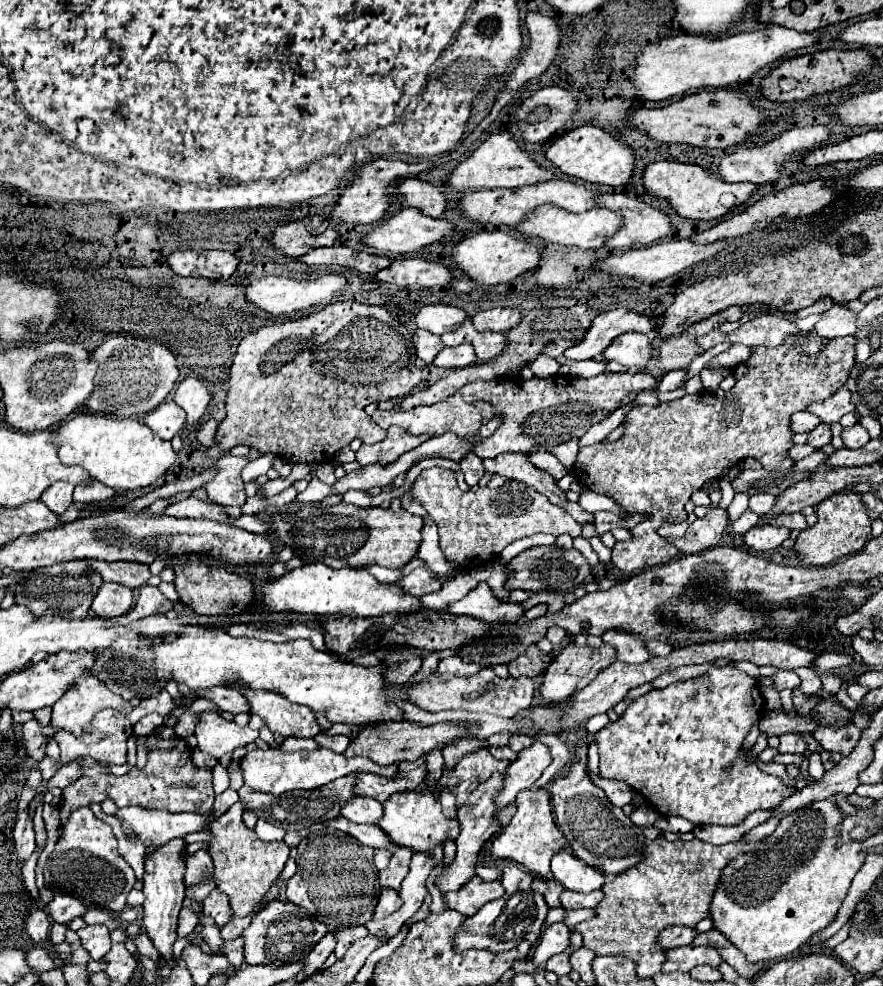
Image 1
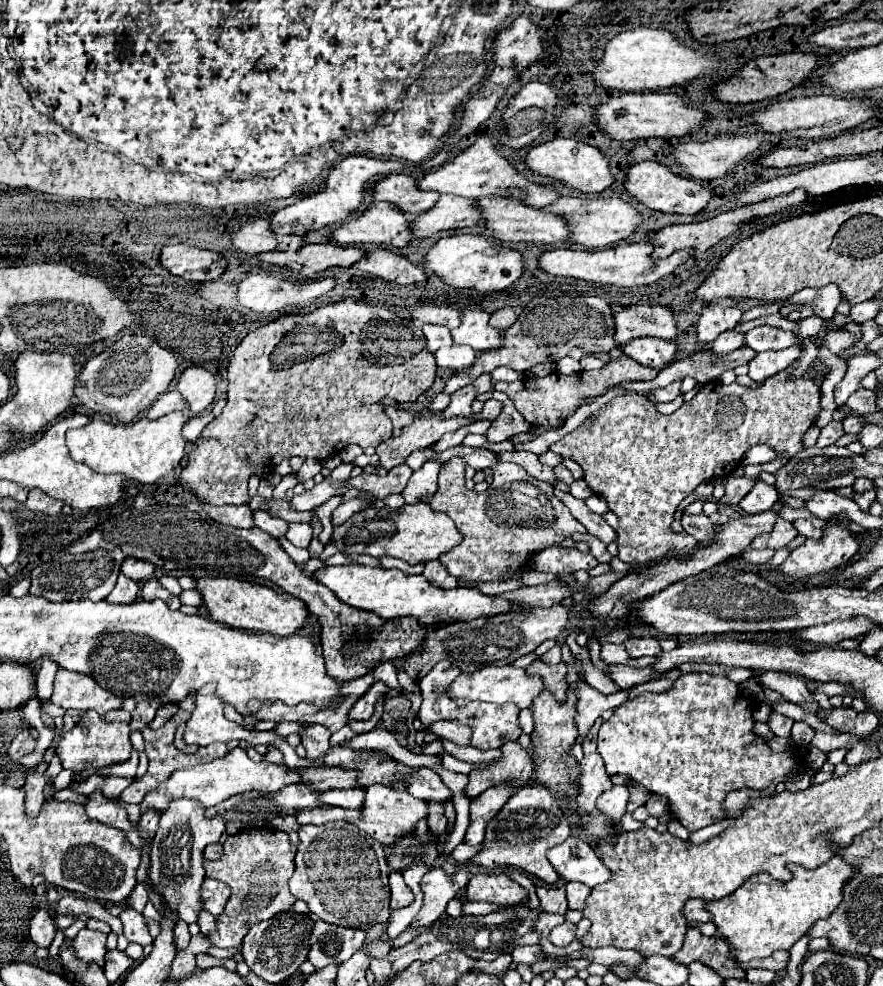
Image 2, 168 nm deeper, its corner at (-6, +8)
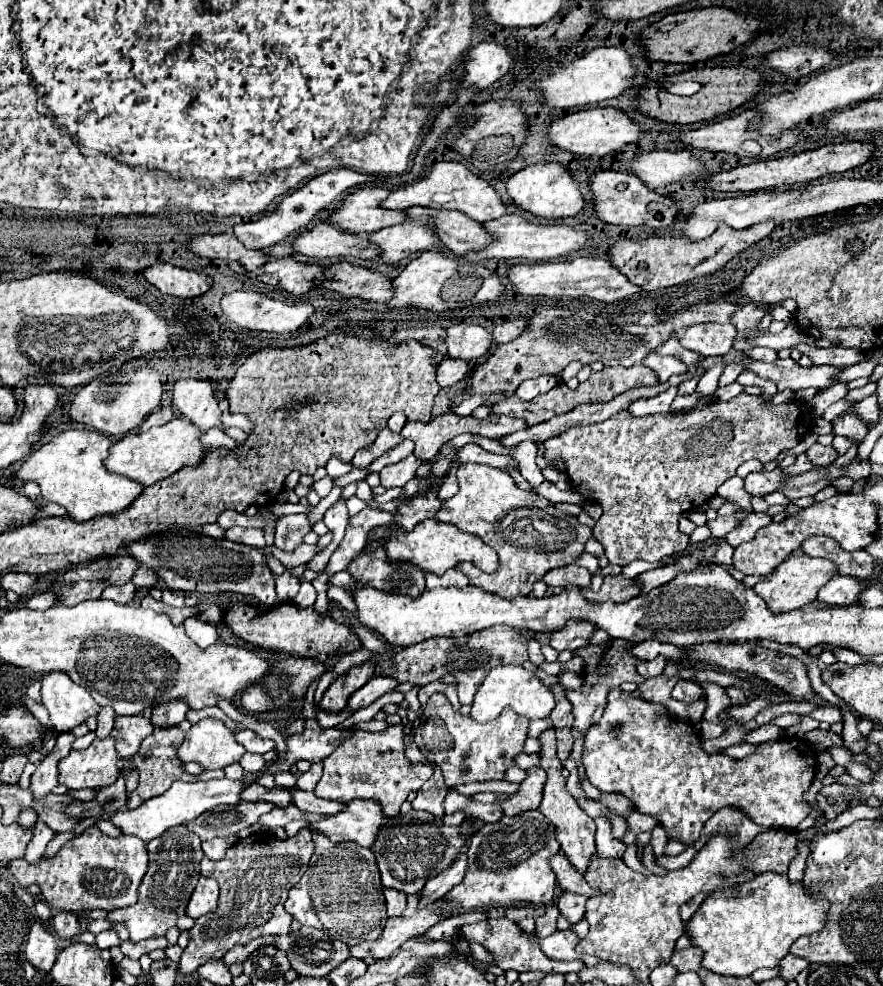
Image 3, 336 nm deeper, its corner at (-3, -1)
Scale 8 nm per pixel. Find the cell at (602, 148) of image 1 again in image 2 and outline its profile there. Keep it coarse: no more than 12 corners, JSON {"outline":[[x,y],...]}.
{"outline":[[575,137],[529,151],[531,171],[583,193],[611,187],[605,153]]}

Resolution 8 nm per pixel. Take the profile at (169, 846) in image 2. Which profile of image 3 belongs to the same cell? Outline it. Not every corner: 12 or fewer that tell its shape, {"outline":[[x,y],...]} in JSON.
{"outline":[[200,838],[148,842],[138,904],[110,910],[132,942],[164,936],[200,878]]}

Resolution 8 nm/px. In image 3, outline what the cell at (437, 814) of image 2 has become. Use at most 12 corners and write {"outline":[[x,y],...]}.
{"outline":[[434,770],[412,802],[414,810],[444,816],[442,772]]}

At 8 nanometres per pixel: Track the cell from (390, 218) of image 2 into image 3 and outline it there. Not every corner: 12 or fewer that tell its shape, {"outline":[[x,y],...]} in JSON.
{"outline":[[316,222],[294,250],[316,262],[352,256],[372,260],[378,248]]}

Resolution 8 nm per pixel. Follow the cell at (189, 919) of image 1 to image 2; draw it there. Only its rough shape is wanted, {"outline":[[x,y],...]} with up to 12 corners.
{"outline":[[179,919],[175,925],[177,949],[187,947],[191,939],[189,925]]}

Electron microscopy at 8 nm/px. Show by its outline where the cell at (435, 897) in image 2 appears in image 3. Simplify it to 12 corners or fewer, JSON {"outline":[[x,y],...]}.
{"outline":[[410,894],[406,910],[388,918],[374,942],[350,946],[350,956],[372,964],[406,940],[424,934],[442,914],[434,904],[418,908]]}

